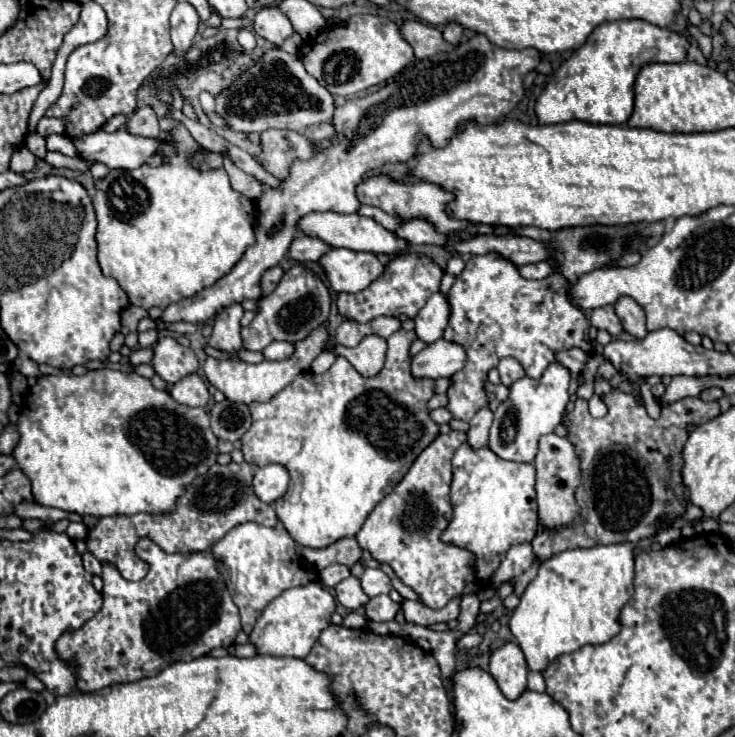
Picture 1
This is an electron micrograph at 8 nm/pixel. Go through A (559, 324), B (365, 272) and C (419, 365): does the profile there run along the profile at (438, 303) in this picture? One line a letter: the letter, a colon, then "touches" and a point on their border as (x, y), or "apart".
A: touches (450, 314)
B: apart
C: touches (435, 340)

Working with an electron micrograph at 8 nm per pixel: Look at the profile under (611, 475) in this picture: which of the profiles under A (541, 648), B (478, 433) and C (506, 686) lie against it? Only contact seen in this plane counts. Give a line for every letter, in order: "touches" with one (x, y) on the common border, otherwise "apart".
A: touches (591, 546)
B: apart
C: apart

